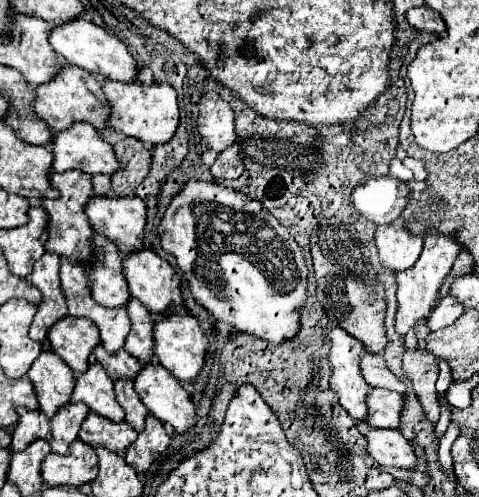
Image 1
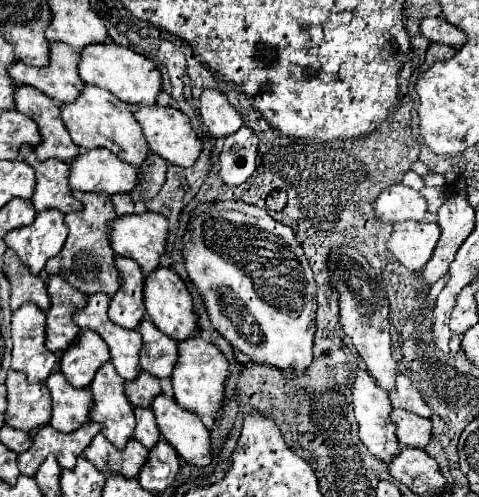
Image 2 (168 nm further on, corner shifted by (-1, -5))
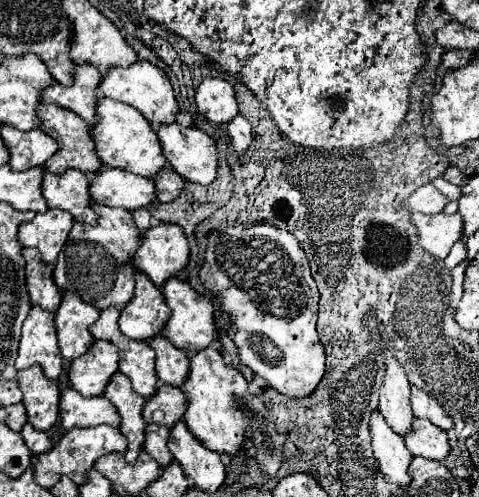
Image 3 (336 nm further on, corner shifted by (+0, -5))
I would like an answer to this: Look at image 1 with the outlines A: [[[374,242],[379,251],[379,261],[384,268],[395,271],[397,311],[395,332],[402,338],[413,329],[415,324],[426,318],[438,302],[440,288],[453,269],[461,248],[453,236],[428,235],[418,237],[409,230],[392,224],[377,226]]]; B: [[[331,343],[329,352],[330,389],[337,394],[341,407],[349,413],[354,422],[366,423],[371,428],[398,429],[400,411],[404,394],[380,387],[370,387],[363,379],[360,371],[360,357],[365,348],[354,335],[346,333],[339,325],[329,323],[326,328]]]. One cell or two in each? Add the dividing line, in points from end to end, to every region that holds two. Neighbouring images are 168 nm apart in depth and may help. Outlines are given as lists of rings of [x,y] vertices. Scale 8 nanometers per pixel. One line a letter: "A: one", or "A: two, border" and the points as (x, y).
A: two, border (424, 238), (416, 261), (404, 270), (395, 272)
B: two, border (370, 387), (365, 396), (367, 412), (362, 420)

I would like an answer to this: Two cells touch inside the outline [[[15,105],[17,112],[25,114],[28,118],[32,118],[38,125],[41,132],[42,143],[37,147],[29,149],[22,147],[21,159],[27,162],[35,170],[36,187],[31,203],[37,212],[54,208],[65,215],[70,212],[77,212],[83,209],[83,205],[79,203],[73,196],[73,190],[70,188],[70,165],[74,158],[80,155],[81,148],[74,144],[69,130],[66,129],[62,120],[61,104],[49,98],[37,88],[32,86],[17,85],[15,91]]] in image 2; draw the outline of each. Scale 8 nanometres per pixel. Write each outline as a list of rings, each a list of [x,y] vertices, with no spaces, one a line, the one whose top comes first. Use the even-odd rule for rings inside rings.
[[[17,85],[15,105],[17,112],[25,114],[39,124],[42,143],[33,148],[39,162],[57,158],[66,163],[72,163],[74,158],[80,155],[81,148],[74,144],[62,120],[61,104],[37,88]]]
[[[22,147],[20,158],[35,170],[36,187],[31,203],[37,212],[54,208],[66,215],[83,209],[70,188],[69,163],[57,158],[39,162],[28,147]]]

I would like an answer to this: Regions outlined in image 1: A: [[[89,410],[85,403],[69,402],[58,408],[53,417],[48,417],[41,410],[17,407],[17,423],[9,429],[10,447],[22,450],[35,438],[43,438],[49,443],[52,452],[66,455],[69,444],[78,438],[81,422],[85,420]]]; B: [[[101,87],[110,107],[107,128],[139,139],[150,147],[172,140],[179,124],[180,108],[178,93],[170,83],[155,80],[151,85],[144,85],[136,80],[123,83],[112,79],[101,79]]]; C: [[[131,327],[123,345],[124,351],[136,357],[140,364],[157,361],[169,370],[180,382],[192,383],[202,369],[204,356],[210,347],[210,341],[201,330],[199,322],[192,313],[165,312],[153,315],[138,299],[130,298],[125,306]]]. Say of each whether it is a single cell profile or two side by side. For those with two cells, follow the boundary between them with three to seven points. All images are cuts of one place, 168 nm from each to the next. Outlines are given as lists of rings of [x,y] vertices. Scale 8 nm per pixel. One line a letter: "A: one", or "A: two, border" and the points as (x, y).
A: one
B: one
C: two, border (156, 317), (152, 326), (152, 350), (155, 360)

